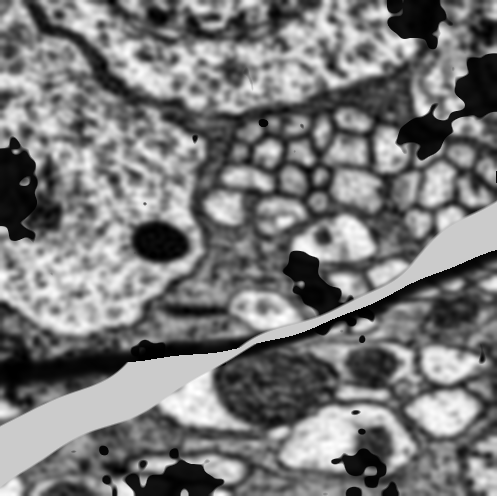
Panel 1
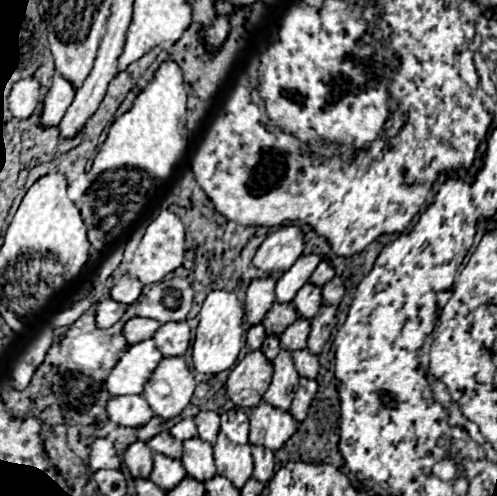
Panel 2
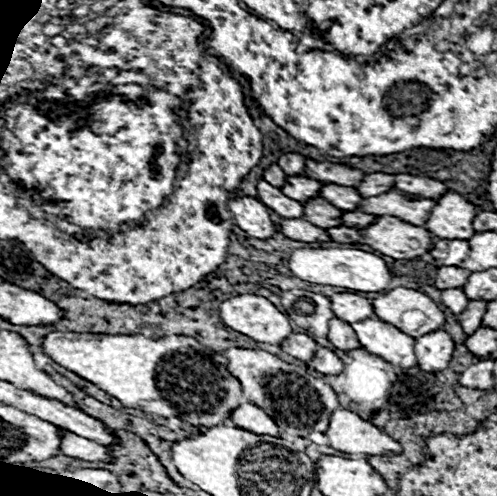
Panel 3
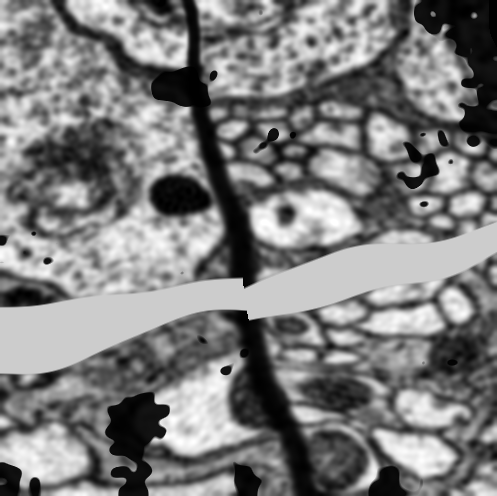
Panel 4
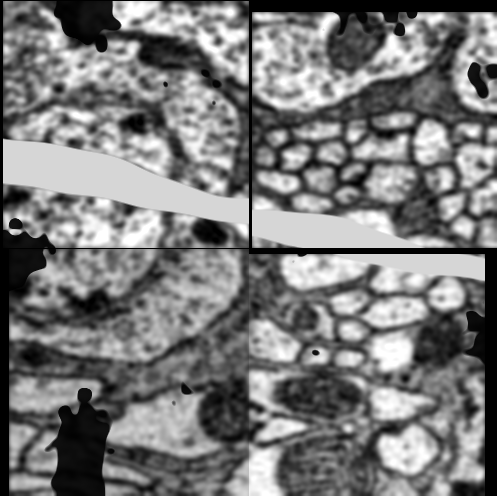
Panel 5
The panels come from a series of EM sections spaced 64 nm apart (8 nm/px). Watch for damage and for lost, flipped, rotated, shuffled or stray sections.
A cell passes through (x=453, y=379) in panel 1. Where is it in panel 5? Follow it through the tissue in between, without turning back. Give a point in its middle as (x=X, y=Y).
(x=387, y=405)

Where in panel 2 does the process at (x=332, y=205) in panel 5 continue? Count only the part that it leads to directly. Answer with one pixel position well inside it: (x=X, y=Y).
(x=259, y=298)

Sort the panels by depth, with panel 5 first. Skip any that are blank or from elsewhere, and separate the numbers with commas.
5, 3, 2, 4, 1

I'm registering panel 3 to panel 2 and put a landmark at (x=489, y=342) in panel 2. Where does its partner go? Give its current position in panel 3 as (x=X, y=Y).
(x=343, y=2)

